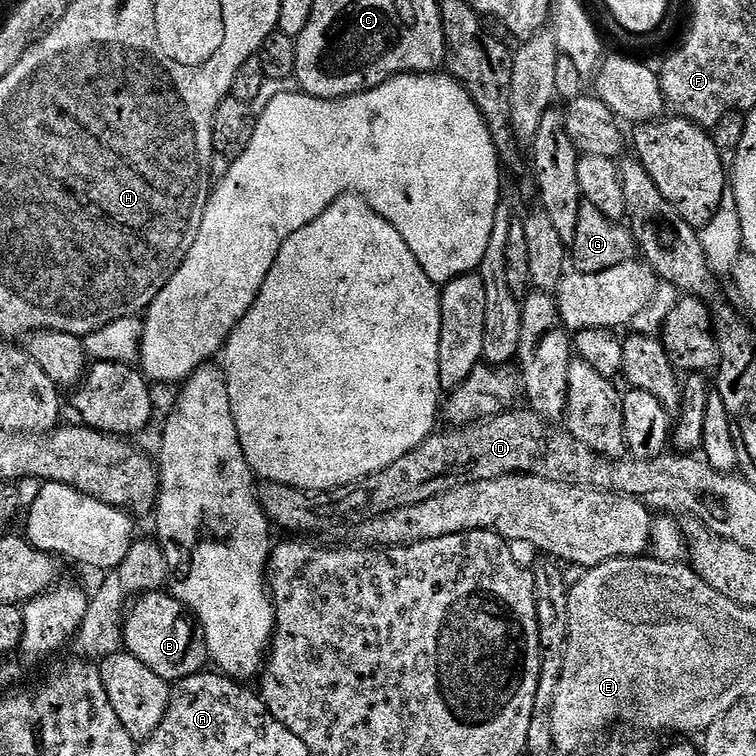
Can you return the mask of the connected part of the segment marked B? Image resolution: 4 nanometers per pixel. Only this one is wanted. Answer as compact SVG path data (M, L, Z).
M167 591L150 592L139 597L125 615L123 626L123 647L131 656L138 658L142 666L150 666L158 678L179 682L205 671L209 663L208 647L196 617L182 601Z

